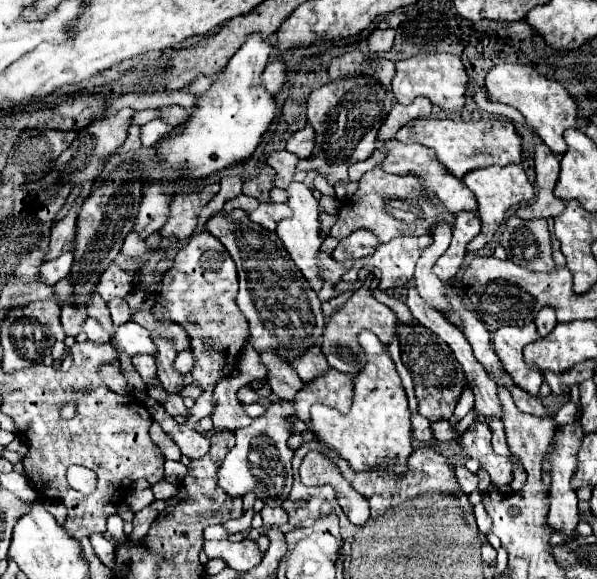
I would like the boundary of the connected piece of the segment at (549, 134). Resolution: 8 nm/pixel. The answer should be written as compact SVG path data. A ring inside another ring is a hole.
M495 65L485 79L485 87L489 93L491 101L499 101L505 105L511 105L515 109L519 109L527 123L531 123L535 127L535 131L541 135L543 143L553 151L563 155L567 151L567 143L563 139L563 133L567 127L575 127L577 129L577 105L575 101L567 95L565 87L561 87L561 83L551 81L541 77L533 67L529 65Z

